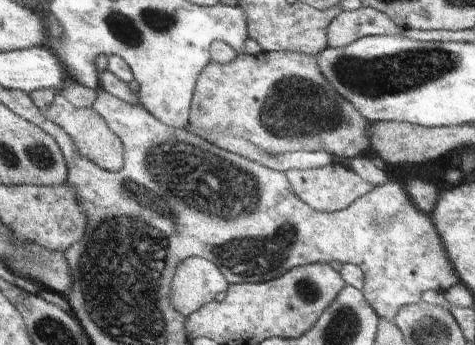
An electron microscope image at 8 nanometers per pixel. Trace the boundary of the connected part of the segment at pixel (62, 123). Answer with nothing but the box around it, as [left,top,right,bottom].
[41,92,124,172]

